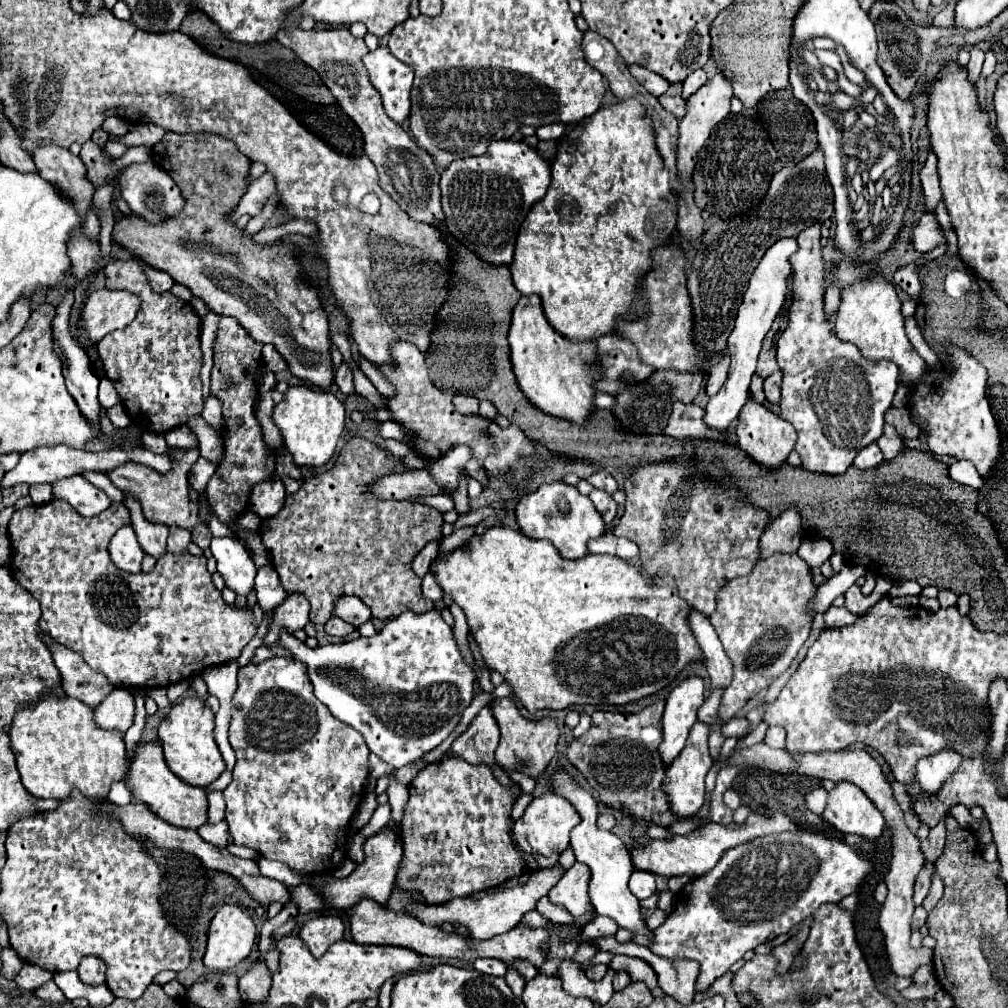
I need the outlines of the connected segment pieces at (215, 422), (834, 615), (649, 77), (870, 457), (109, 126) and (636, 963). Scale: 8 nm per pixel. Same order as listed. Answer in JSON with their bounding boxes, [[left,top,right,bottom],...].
[[202,396,224,434],[824,606,864,628],[630,66,670,98],[854,442,884,470],[102,118,128,138],[608,956,658,988]]

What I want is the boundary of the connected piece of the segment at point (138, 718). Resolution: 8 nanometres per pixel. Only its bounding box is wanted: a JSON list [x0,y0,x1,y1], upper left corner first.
[124,696,146,761]

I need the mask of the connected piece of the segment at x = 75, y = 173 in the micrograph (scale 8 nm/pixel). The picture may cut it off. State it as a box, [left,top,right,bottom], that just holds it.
[32,146,96,212]

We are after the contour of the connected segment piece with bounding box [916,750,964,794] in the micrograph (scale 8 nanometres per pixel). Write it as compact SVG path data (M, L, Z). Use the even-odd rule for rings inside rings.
M944 750L936 756L928 756L922 758L916 766L918 770L918 780L920 786L928 792L928 794L936 794L940 790L940 786L946 782L946 778L960 766L964 758L952 750Z

